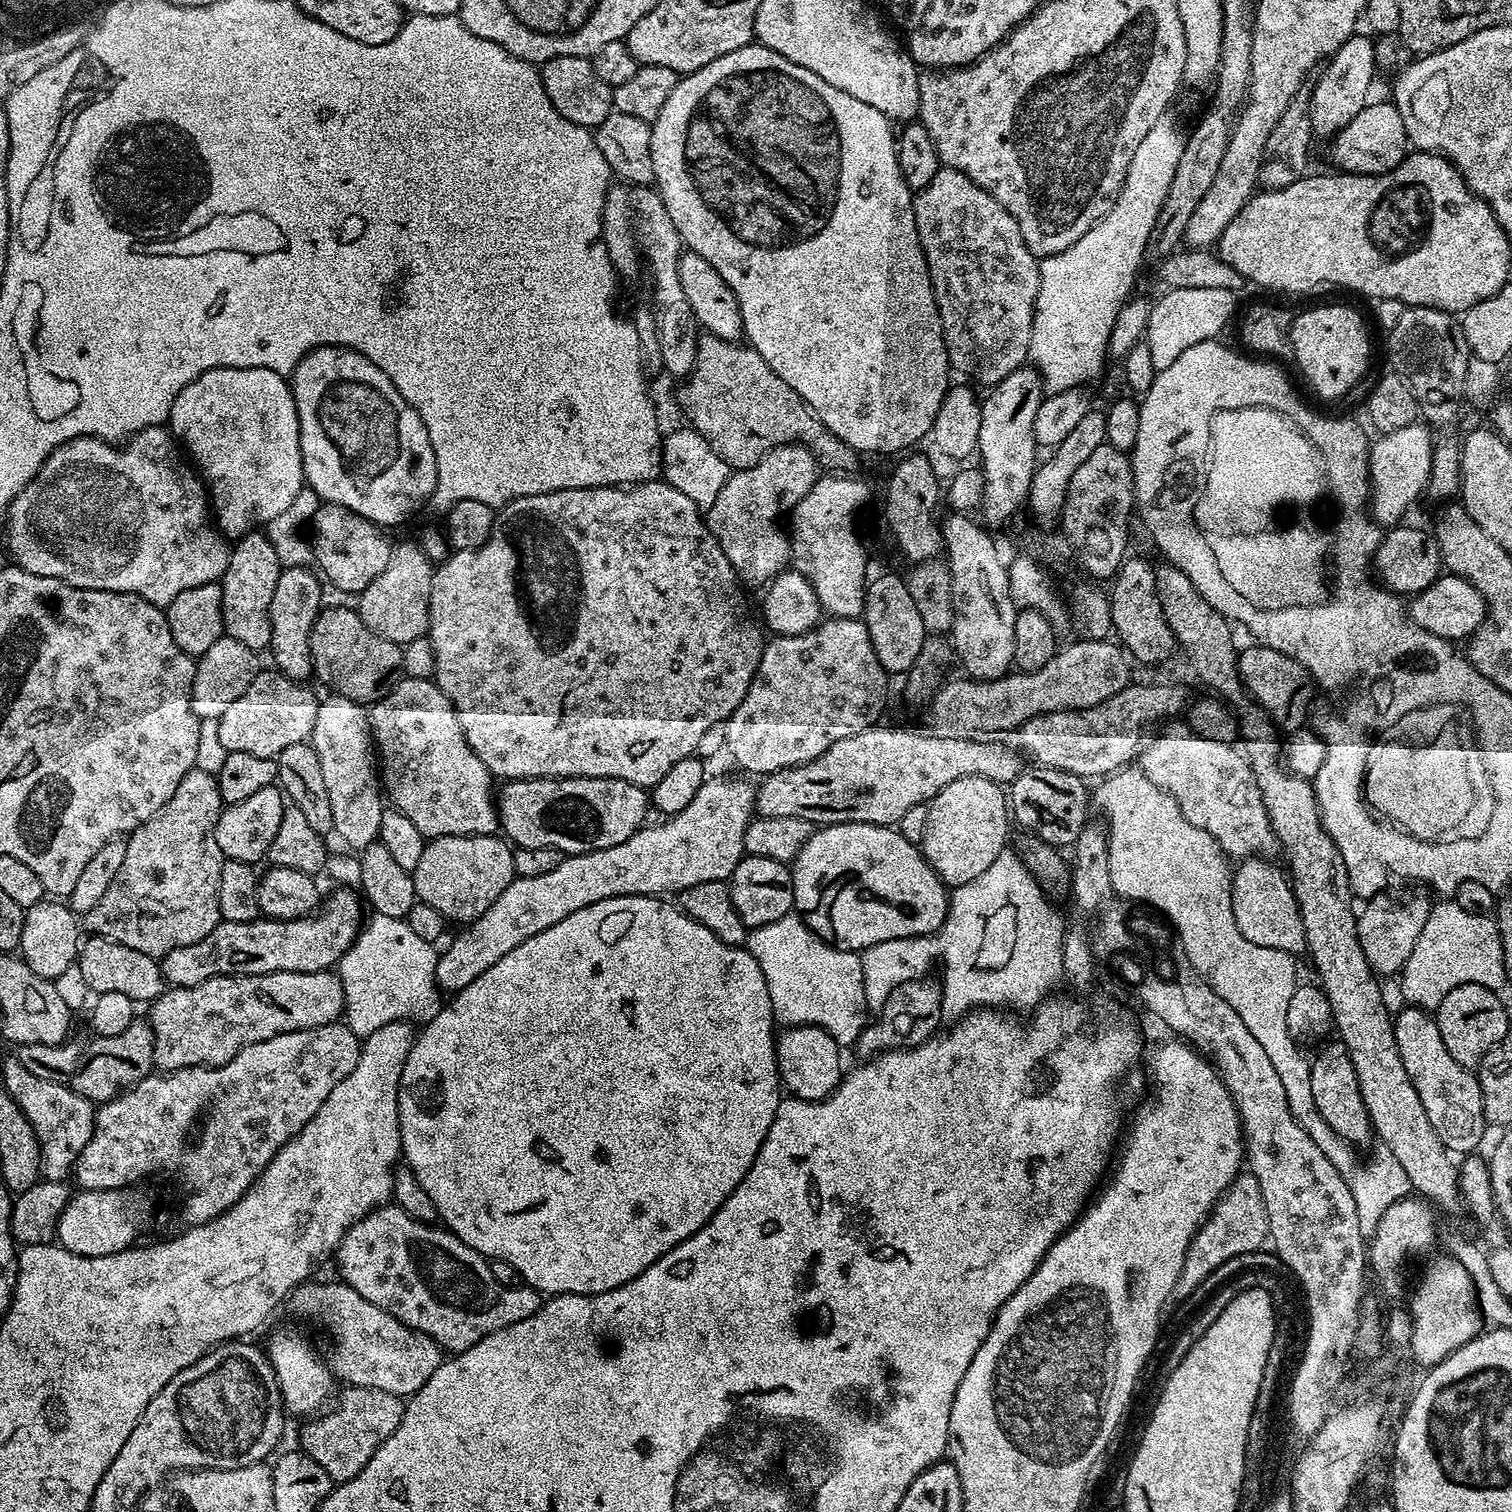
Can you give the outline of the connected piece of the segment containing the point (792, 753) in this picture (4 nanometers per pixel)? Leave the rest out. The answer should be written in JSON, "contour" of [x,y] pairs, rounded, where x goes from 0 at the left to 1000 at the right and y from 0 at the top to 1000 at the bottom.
{"contour":[[[545,409],[535,418],[514,420],[506,425],[496,456],[480,477],[481,499],[487,502],[488,507],[502,512],[535,505],[552,491],[581,477],[587,450],[571,409]]]}

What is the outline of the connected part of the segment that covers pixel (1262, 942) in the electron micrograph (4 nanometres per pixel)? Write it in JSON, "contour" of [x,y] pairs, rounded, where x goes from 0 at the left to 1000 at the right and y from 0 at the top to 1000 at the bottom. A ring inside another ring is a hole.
{"contour":[[[823,567],[819,571],[815,576],[814,586],[814,601],[819,616],[828,625],[845,628],[853,632],[863,630],[864,624],[860,598],[850,576],[835,567]]]}

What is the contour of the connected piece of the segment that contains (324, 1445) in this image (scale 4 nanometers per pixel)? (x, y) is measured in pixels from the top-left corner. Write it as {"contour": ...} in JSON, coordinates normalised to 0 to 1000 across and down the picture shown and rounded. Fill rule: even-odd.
{"contour":[[[233,918],[227,919],[222,927],[222,932],[220,934],[215,933],[208,938],[204,938],[204,942],[198,947],[198,957],[222,981],[228,981],[231,978],[234,978],[247,964],[247,959],[261,948],[261,946],[266,940],[267,937],[268,927],[265,924],[258,922],[255,919],[249,918]]]}

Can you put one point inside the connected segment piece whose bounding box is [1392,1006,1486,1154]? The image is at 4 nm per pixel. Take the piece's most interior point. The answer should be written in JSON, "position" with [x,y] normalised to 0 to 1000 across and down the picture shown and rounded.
{"position":[960,724]}

